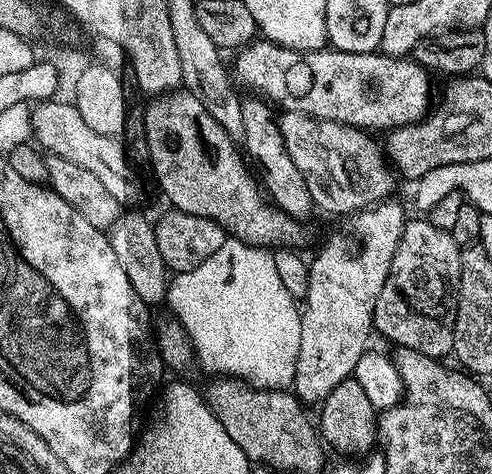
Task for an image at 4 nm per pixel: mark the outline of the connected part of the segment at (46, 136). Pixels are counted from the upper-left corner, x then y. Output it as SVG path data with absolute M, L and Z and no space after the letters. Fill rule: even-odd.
M37 102L31 108L32 134L35 142L47 154L64 157L71 164L82 165L88 172L94 173L106 185L107 192L121 205L135 204L132 202L140 195L140 179L136 176L137 168L124 151L123 142L117 136L90 129L90 125L82 121L82 113L78 113L78 109L71 102L58 102Z

